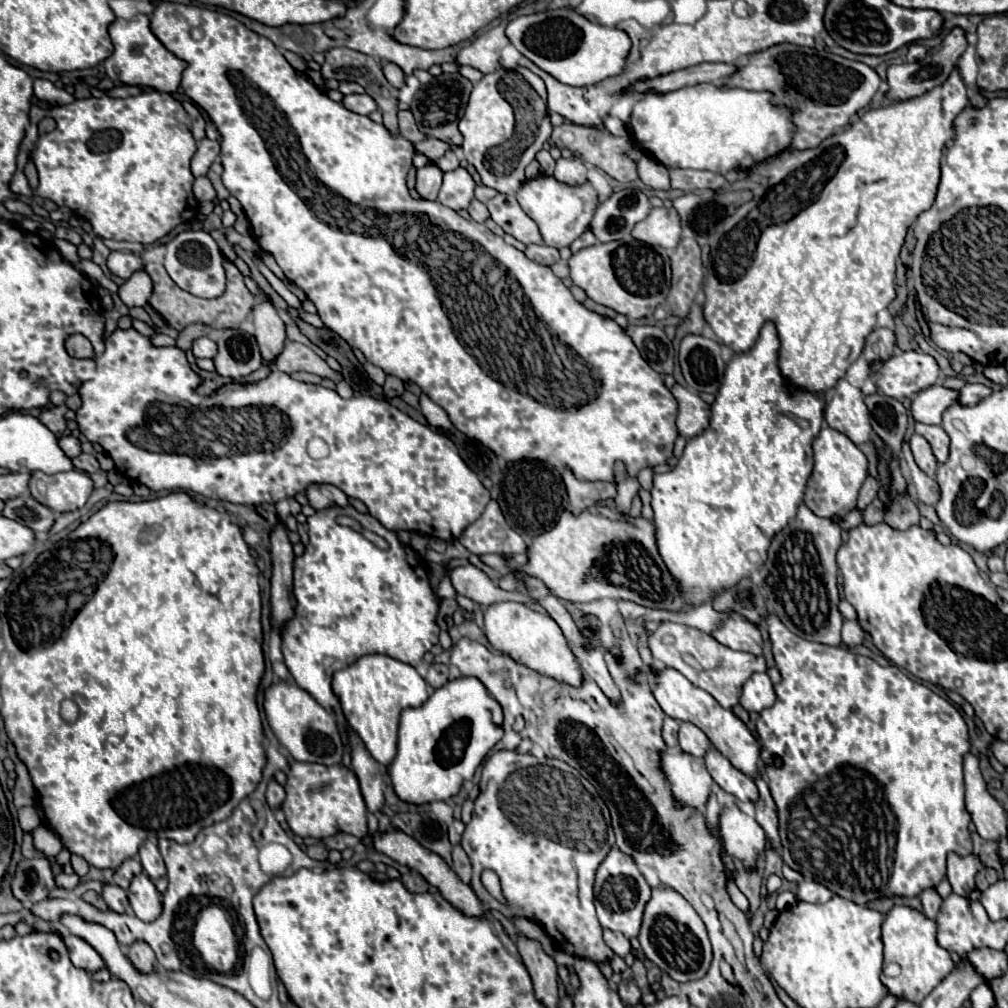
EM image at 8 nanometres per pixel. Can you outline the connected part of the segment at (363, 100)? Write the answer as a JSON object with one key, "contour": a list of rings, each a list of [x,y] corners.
{"contour":[[[345,95],[341,103],[345,109],[349,109],[357,115],[369,115],[371,111],[377,109],[377,103],[369,95]]]}

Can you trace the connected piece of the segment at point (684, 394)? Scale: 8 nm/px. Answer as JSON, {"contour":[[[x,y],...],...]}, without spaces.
{"contour":[[[673,385],[671,393],[679,405],[679,411],[677,411],[679,435],[683,435],[685,439],[691,439],[703,433],[709,427],[709,415],[711,415],[709,405],[697,393],[691,393],[681,385]]]}

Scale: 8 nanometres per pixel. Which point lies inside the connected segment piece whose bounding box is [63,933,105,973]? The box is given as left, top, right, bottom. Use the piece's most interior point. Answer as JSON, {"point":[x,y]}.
{"point":[82,954]}

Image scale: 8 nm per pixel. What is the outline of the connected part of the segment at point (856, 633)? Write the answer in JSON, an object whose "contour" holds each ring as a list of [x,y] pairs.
{"contour":[[[845,621],[843,623],[843,641],[849,647],[863,645],[863,639],[865,639],[865,631],[861,629],[861,625],[857,621]]]}

